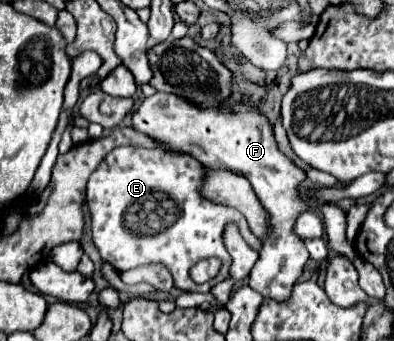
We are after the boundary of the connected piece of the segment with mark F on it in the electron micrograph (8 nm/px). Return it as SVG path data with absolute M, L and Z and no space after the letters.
M158 93L138 105L132 115L132 127L166 143L172 151L192 155L206 167L230 169L250 181L258 199L272 217L272 235L264 241L260 257L250 273L250 287L266 299L286 301L292 285L302 275L304 263L308 261L308 251L302 239L292 233L294 219L298 213L306 211L306 203L298 197L306 173L278 151L266 117L258 115L254 107L238 105L232 109L228 103L202 111L176 95Z

